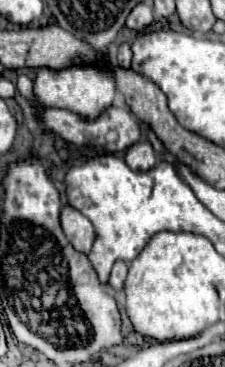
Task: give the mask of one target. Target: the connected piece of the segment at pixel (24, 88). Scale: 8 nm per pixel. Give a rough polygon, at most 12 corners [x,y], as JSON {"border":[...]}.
{"border":[[18,76],[16,88],[22,96],[34,102],[32,80],[28,76]]}

